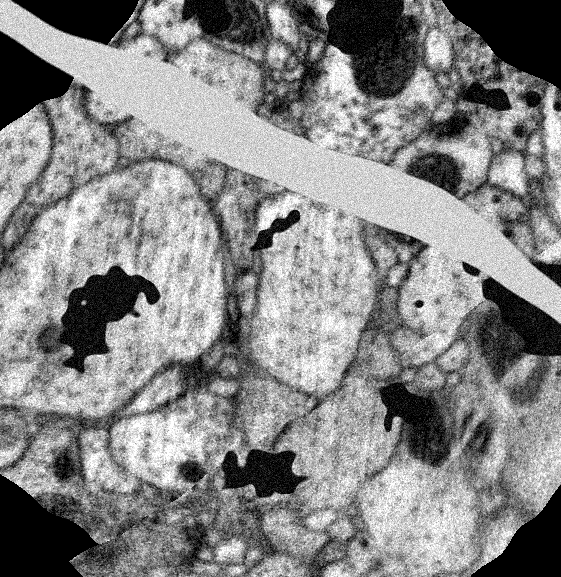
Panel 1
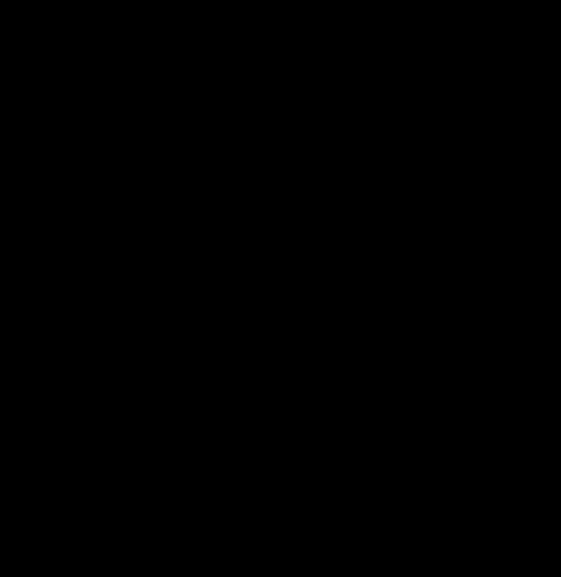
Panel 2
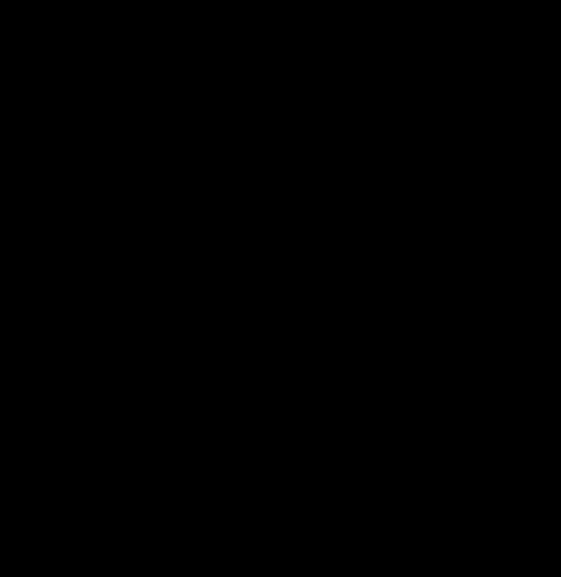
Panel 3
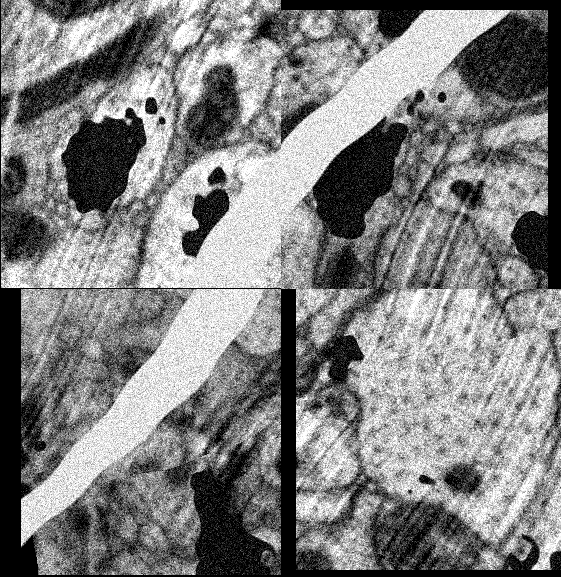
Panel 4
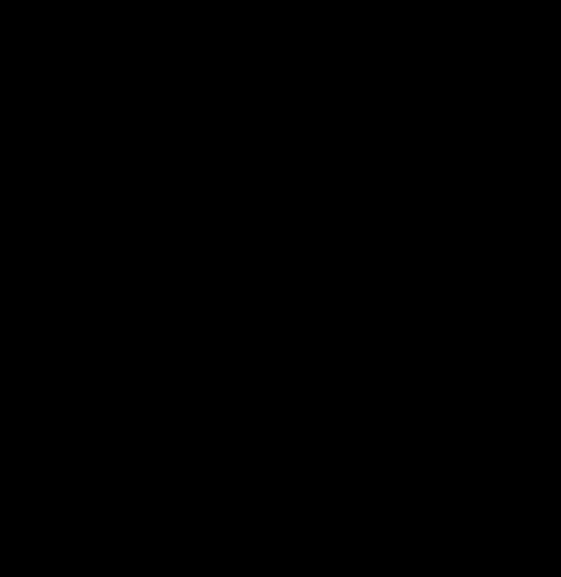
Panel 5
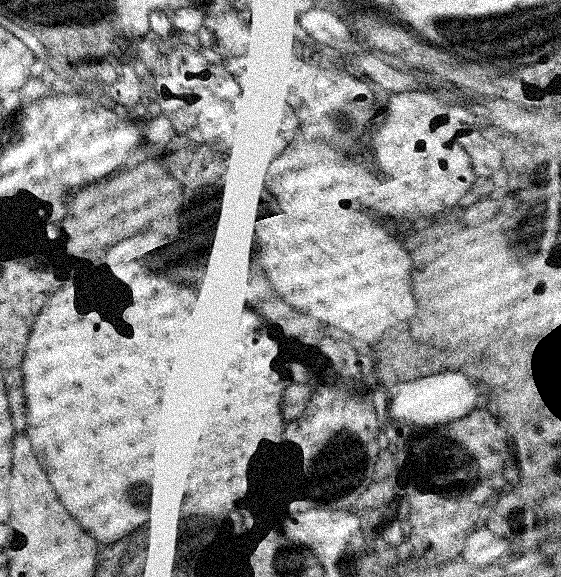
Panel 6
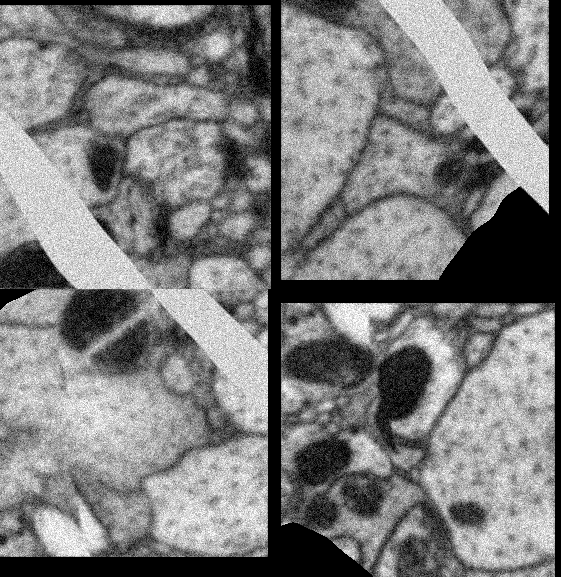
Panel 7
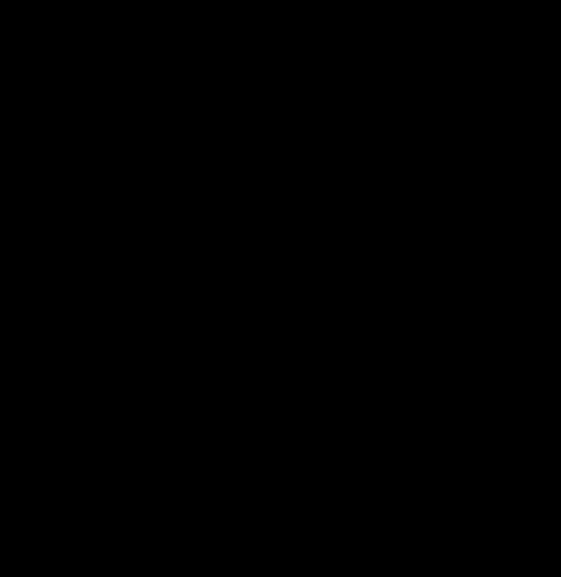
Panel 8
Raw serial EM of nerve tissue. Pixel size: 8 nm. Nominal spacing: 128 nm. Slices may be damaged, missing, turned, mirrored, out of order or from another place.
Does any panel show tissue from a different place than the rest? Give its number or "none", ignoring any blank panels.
none

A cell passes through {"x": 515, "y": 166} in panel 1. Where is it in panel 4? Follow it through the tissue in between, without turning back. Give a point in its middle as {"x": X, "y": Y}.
{"x": 186, "y": 37}

